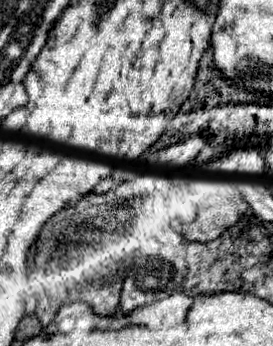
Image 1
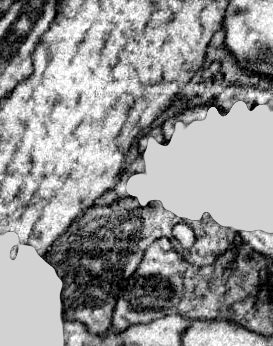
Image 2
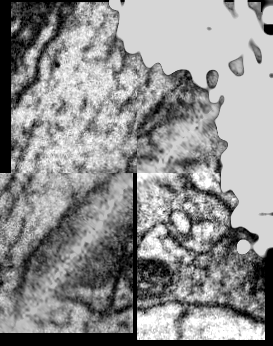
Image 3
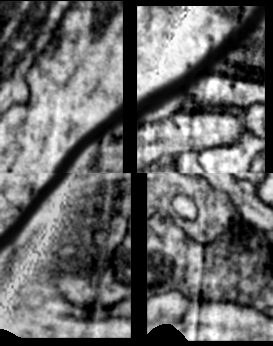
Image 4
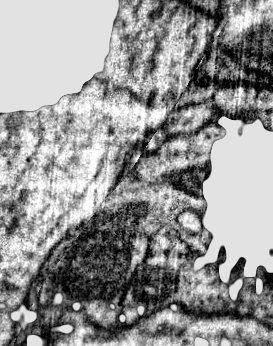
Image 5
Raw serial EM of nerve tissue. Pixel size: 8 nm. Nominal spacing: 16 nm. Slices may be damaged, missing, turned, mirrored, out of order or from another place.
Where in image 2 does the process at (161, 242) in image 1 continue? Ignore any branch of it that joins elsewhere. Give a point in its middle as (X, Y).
(237, 289)

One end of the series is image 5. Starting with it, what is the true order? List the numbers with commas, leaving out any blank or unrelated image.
5, 4, 1, 2, 3

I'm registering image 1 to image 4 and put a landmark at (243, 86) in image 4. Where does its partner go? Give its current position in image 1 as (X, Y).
(264, 115)

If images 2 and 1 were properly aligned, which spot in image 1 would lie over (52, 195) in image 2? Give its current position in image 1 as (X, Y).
(46, 173)

